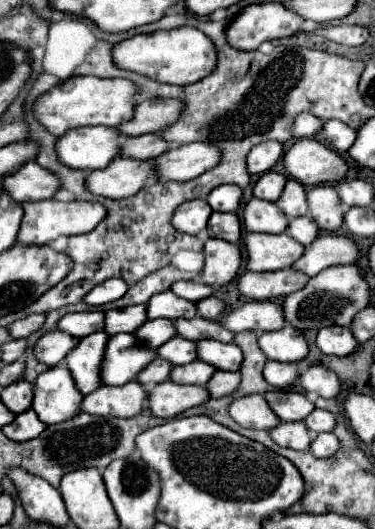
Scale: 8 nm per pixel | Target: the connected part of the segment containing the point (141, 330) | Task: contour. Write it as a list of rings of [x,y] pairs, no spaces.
[[[152,319],[134,331],[136,341],[144,343],[148,349],[154,349],[154,351],[158,349],[158,345],[166,343],[174,335],[176,335],[176,329],[170,319]]]

